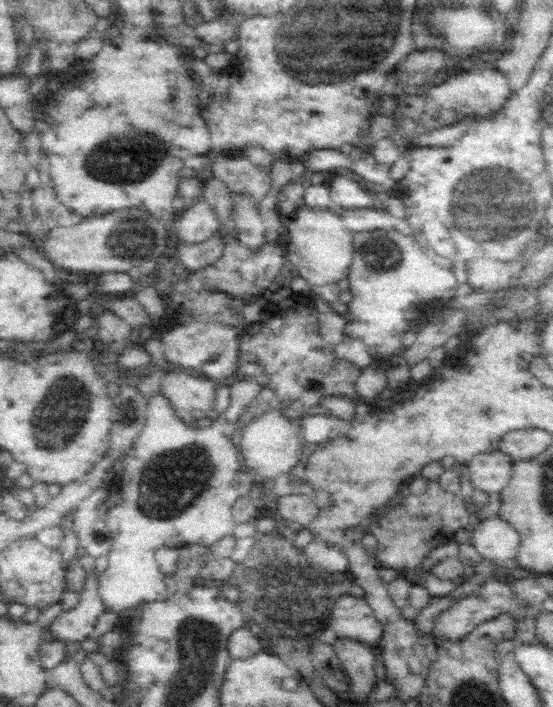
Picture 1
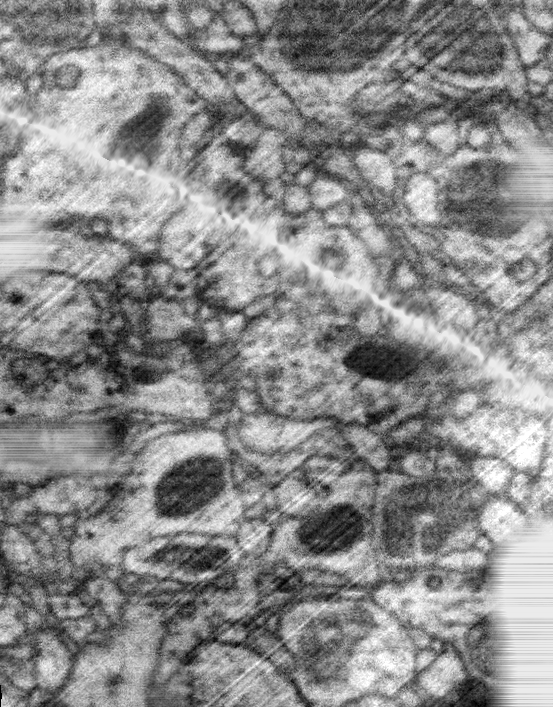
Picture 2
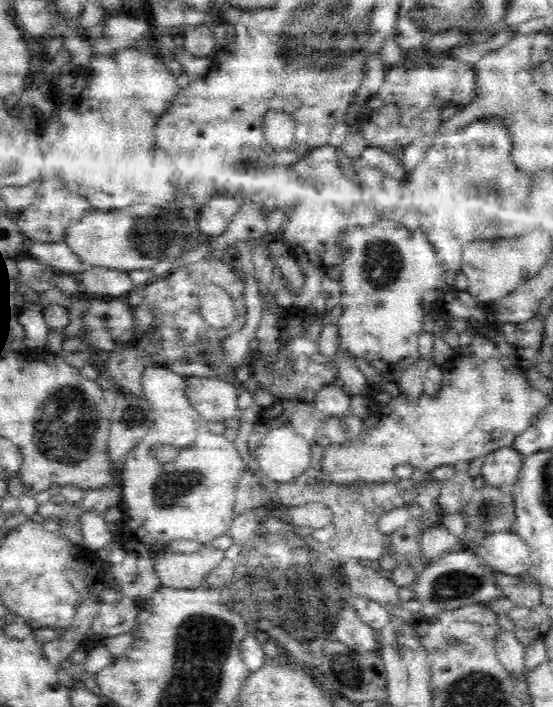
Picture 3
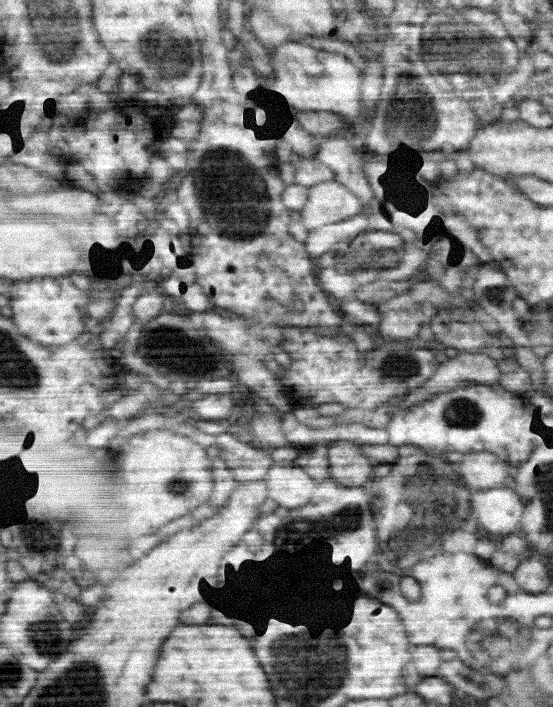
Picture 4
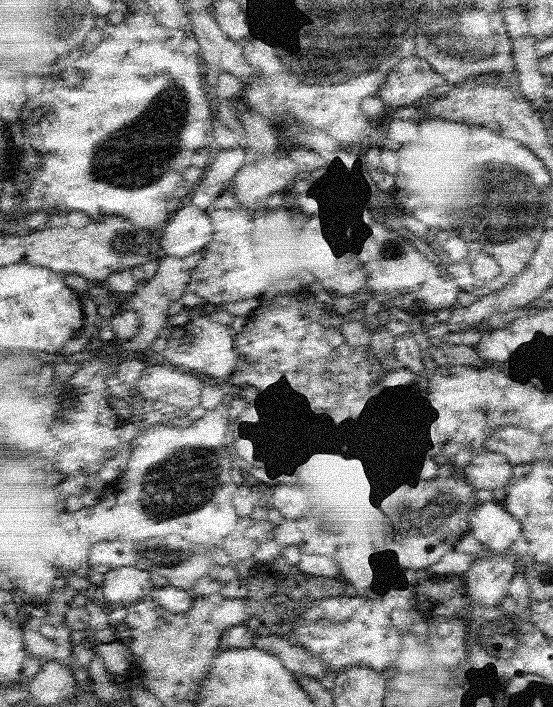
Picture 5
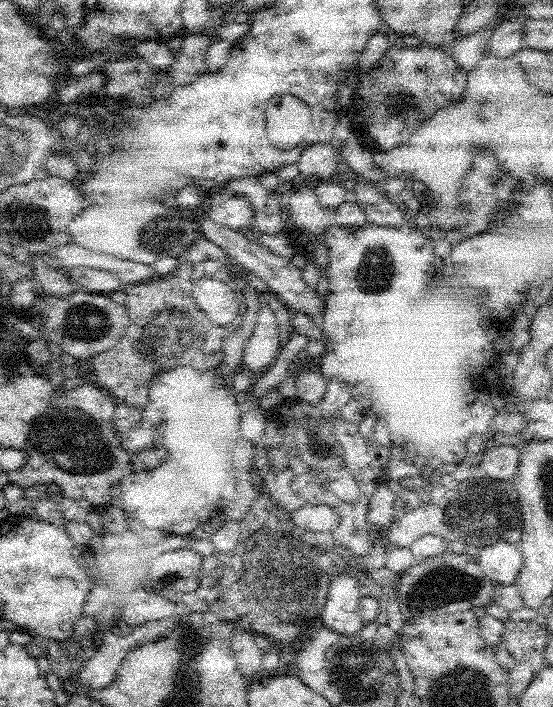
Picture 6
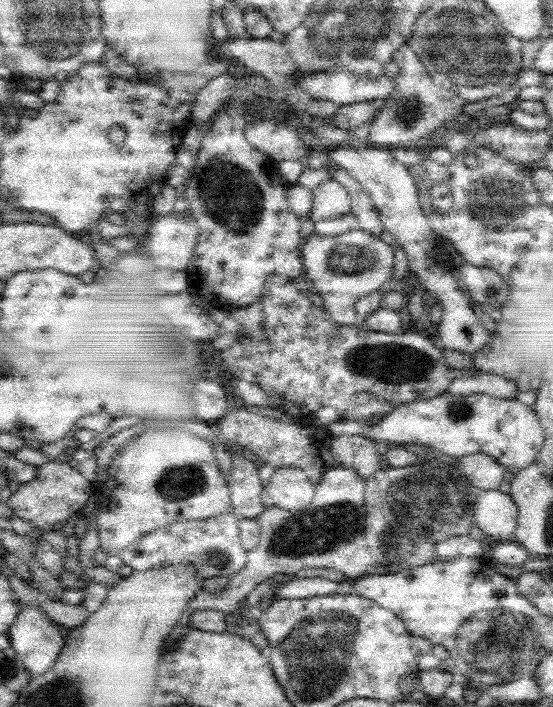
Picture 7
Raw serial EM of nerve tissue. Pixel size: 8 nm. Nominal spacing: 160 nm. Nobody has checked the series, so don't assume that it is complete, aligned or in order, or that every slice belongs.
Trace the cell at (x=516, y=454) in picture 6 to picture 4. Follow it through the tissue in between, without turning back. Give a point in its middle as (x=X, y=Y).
(x=480, y=471)

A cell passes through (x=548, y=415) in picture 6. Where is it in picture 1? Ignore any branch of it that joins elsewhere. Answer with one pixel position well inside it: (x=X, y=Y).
(x=523, y=445)

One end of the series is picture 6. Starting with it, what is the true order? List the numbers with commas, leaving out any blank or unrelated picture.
6, 3, 1, 5, 2, 7, 4

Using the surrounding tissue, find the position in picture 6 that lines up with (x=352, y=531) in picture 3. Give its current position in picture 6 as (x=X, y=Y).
(x=345, y=530)

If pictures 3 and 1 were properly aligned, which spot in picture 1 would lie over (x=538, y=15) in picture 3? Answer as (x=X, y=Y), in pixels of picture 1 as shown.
(x=545, y=16)

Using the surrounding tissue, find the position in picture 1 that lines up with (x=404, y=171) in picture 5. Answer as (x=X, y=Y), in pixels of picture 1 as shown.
(x=404, y=171)

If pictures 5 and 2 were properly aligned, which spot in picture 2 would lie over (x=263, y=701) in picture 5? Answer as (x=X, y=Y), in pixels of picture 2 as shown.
(x=270, y=705)

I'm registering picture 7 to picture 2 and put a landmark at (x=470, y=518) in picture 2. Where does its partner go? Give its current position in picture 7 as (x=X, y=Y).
(x=463, y=514)

